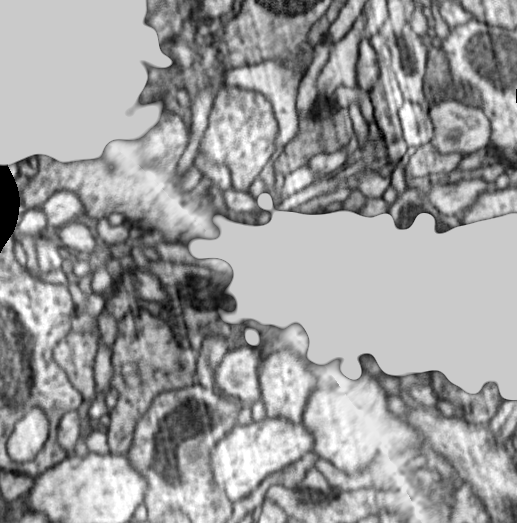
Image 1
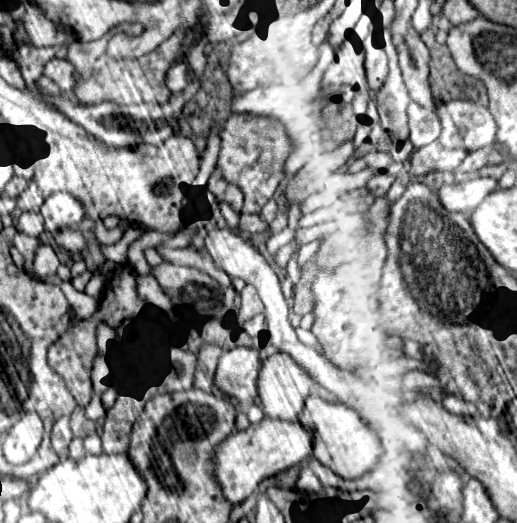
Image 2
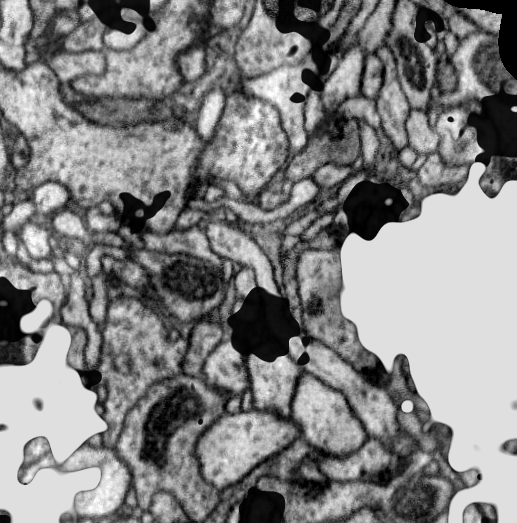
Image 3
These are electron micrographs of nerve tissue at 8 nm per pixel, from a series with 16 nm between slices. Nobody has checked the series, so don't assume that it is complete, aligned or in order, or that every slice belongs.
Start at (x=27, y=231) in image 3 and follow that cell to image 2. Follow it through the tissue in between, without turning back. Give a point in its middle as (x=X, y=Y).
(x=46, y=264)

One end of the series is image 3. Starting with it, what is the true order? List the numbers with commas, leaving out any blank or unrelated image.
3, 1, 2

